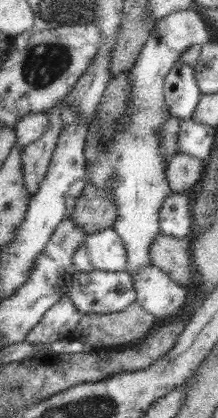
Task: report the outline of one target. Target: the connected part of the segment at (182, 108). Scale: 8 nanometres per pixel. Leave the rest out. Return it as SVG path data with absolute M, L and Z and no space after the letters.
M178 60L166 74L163 90L170 116L191 119L202 95L194 67Z

